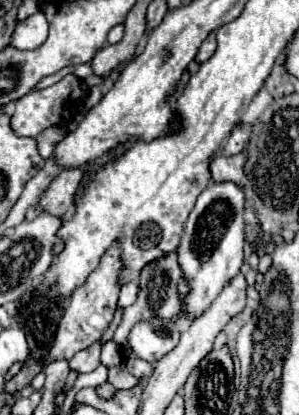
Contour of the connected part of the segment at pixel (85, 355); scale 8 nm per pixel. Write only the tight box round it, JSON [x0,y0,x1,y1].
[70,342,100,372]

